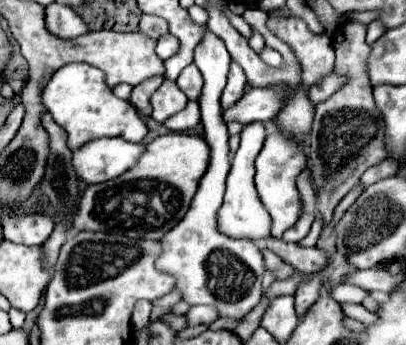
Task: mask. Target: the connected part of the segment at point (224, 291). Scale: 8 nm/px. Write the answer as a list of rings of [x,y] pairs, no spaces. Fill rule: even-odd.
[[[205,34],[203,42],[195,48],[195,66],[199,68],[205,84],[199,96],[201,106],[201,124],[205,130],[205,142],[209,144],[211,156],[209,166],[203,178],[199,180],[199,188],[191,200],[191,208],[183,216],[183,220],[161,240],[163,254],[157,260],[159,270],[171,272],[177,278],[175,288],[183,292],[183,300],[191,306],[209,304],[219,310],[219,316],[227,318],[243,318],[249,310],[253,310],[261,302],[261,282],[263,282],[263,254],[253,240],[247,238],[231,238],[219,232],[217,228],[217,212],[223,204],[225,194],[225,178],[229,172],[229,132],[223,120],[221,110],[221,92],[227,84],[231,56],[227,48],[215,34]]]

